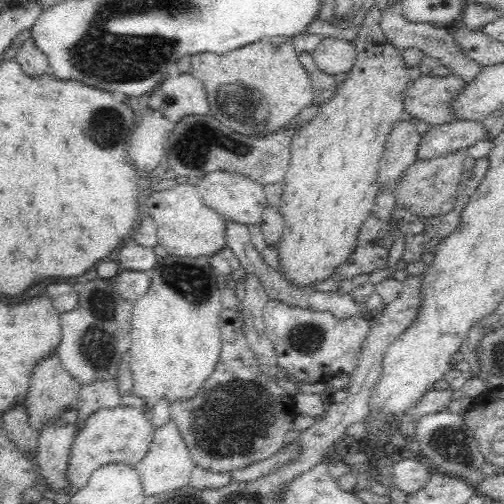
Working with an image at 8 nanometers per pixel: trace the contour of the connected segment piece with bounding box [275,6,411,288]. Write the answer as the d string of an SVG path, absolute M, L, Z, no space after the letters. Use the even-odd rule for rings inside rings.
M375 6L368 12L366 12L364 19L360 26L356 29L357 37L352 43L356 47L357 58L353 68L350 70L350 78L345 82L337 84L337 92L328 99L327 102L320 103L320 113L308 123L304 123L299 131L296 132L296 136L290 142L290 154L291 160L287 168L285 178L279 183L283 189L283 199L279 204L280 212L284 221L284 230L279 238L279 241L275 244L276 250L278 250L279 258L279 271L283 274L283 277L290 281L292 284L299 286L300 288L311 287L316 282L322 282L322 280L328 280L331 275L336 272L336 268L348 260L348 256L352 254L352 250L356 250L356 238L358 238L358 232L360 232L360 226L364 224L366 218L373 216L373 208L375 205L376 192L378 192L378 169L379 160L383 155L383 150L391 133L392 127L396 122L399 122L405 118L404 105L404 93L410 86L409 69L402 59L400 50L392 47L390 42L387 42L383 30L380 28L382 8Z

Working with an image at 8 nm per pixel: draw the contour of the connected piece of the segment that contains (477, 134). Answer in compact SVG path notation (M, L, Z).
M459 120L454 123L434 125L422 135L416 160L446 156L454 150L469 148L478 140L488 140L488 135L483 122Z

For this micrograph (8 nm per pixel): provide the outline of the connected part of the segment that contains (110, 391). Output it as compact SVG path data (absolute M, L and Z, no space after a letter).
M116 378L110 380L96 380L92 384L84 384L79 392L78 422L75 428L80 430L84 420L88 420L94 410L100 408L116 408L121 403L121 396L117 387Z

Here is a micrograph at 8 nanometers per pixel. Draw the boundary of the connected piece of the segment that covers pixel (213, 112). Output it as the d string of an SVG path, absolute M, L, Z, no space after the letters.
M292 39L280 41L259 41L232 50L229 54L201 53L192 56L192 77L206 90L210 106L209 115L224 127L248 136L266 136L280 131L291 121L294 123L304 108L311 106L314 90L311 80L298 60Z

